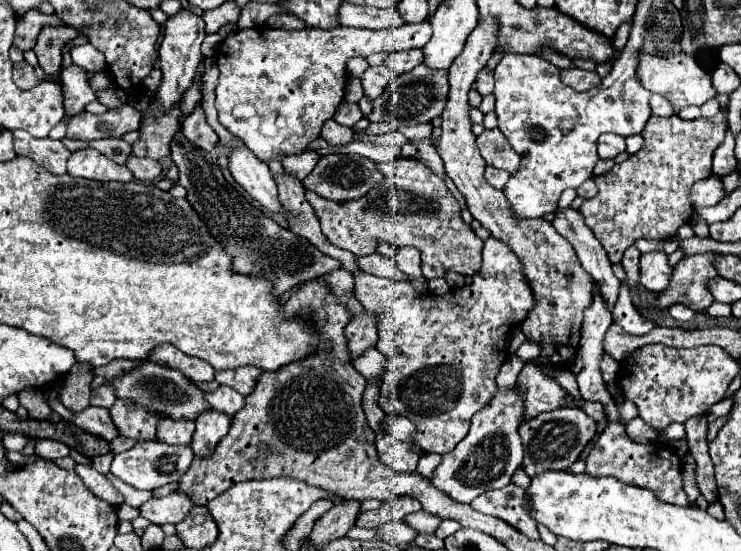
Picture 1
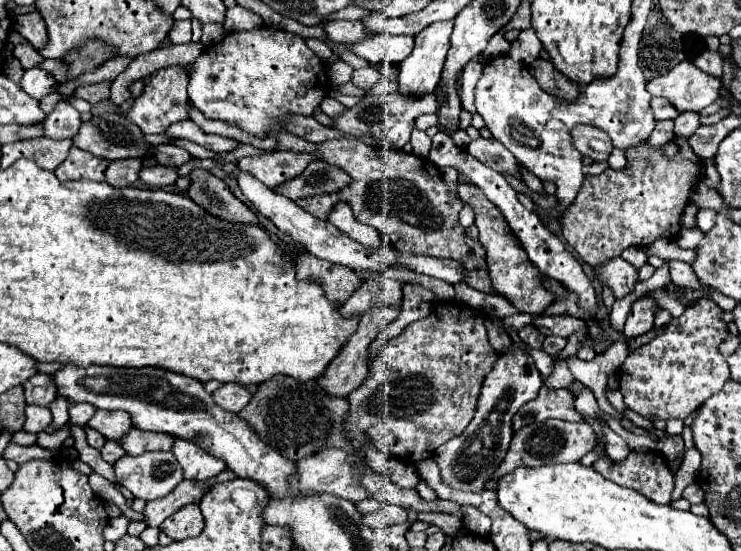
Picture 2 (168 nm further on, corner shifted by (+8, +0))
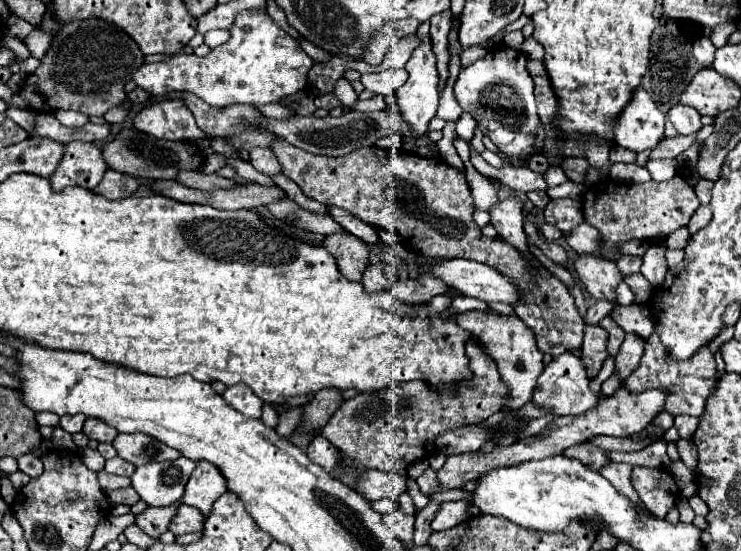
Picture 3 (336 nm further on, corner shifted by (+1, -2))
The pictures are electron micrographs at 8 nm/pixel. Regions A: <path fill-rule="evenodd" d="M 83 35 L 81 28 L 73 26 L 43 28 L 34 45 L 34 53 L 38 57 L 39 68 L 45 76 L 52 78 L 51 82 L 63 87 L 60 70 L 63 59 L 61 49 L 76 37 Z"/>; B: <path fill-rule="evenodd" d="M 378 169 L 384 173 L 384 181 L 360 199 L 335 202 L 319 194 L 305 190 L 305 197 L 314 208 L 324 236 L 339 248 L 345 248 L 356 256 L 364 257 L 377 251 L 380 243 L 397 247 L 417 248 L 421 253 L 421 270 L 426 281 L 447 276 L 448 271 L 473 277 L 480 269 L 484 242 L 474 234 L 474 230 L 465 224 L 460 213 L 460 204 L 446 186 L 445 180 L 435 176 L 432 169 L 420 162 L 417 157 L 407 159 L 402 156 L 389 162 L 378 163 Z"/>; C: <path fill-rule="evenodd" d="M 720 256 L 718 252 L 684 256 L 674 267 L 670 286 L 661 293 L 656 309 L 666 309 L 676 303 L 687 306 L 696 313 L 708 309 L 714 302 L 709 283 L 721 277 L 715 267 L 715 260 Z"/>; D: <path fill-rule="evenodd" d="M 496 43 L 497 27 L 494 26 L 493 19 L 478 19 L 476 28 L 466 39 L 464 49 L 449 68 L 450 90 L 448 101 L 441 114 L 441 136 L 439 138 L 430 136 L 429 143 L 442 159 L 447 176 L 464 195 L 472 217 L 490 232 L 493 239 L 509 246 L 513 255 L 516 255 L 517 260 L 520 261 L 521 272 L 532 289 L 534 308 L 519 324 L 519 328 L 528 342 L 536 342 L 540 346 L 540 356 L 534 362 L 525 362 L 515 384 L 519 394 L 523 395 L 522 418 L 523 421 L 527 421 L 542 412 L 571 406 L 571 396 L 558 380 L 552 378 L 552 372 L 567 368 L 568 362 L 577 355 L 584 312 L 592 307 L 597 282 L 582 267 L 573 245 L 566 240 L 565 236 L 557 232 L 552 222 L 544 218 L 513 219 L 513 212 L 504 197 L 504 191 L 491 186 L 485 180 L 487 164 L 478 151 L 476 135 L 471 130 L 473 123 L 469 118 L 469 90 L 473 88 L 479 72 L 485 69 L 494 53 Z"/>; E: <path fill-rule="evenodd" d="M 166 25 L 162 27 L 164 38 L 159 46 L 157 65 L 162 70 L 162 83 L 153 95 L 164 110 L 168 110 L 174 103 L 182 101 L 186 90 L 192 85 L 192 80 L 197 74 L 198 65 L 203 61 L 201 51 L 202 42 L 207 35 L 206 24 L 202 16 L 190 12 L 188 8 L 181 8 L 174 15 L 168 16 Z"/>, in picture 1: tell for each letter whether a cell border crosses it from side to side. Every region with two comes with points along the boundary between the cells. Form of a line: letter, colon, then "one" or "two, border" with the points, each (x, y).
A: one
B: one
C: one
D: one
E: one

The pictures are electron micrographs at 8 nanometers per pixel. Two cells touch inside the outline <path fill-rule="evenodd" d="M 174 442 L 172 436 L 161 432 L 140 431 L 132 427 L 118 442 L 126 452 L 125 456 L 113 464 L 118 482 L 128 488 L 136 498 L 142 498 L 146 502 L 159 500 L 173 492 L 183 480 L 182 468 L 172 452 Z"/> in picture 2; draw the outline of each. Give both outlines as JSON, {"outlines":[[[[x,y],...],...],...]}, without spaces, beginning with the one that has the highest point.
{"outlines":[[[[136,428],[125,432],[118,444],[122,446],[127,456],[140,456],[145,452],[172,451],[175,439],[161,432],[146,432]]],[[[172,451],[125,455],[113,467],[118,482],[146,502],[164,498],[183,480],[182,468]]]]}

